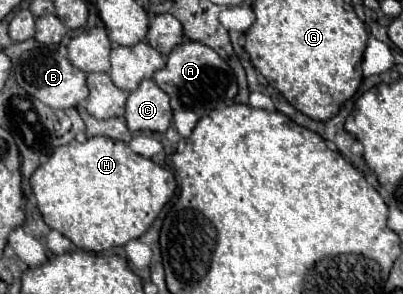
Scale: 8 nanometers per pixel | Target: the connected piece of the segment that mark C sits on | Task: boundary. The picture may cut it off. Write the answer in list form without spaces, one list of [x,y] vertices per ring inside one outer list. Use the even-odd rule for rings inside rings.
[[[145,79],[127,97],[125,119],[129,131],[163,133],[171,125],[171,115],[169,97],[157,87],[157,83],[153,83],[153,79]]]

